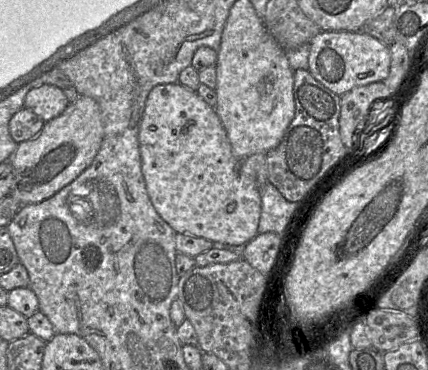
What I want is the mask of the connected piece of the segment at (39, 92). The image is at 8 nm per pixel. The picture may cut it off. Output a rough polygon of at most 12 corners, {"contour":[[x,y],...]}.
{"contour":[[48,84],[31,89],[24,107],[44,122],[68,105],[64,93]]}

